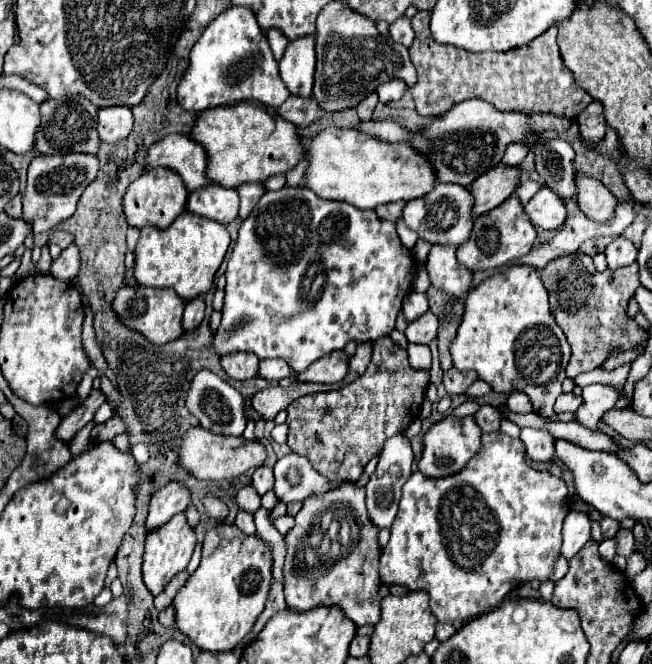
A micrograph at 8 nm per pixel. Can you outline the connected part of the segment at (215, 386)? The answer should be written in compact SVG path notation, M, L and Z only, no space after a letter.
M200 370L198 376L194 376L186 402L188 402L188 410L194 416L198 416L202 428L206 428L214 434L222 434L222 436L242 436L242 432L246 428L246 418L242 414L244 398L236 388L232 388L228 382L218 378L214 372Z

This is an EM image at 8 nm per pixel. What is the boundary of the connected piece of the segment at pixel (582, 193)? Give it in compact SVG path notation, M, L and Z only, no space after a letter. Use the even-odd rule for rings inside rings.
M574 172L574 182L580 210L584 210L584 214L596 222L610 220L616 206L616 198L612 196L612 192L600 180L584 172Z

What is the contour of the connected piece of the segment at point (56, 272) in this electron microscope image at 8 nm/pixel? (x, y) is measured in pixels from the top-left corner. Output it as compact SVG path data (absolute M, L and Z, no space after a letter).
M72 244L66 250L62 250L56 260L52 260L50 276L58 278L62 282L74 282L72 278L76 278L78 266L80 266L80 262L78 262L78 248Z

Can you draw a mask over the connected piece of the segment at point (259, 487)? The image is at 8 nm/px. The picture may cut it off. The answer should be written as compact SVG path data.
M260 466L256 468L254 476L252 476L252 486L254 490L262 496L266 492L270 492L274 488L274 476L272 476L272 470L266 468L266 466Z

